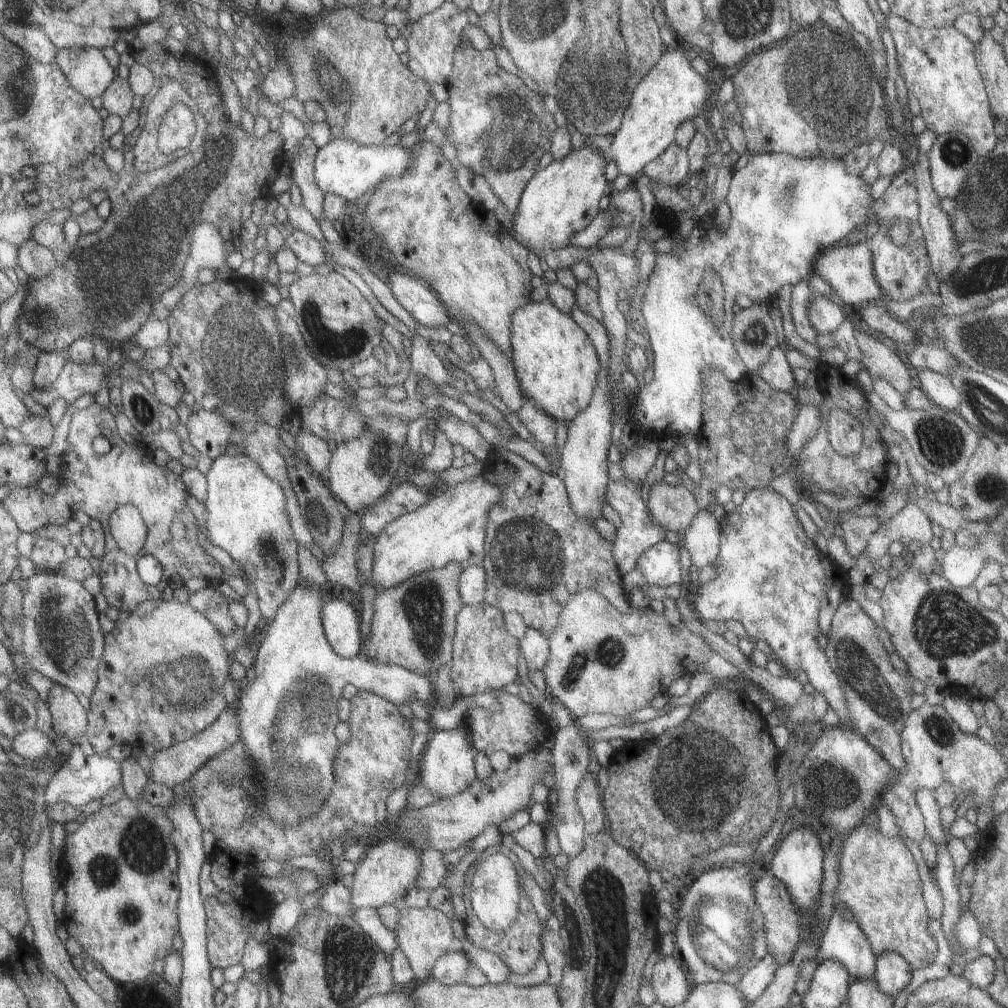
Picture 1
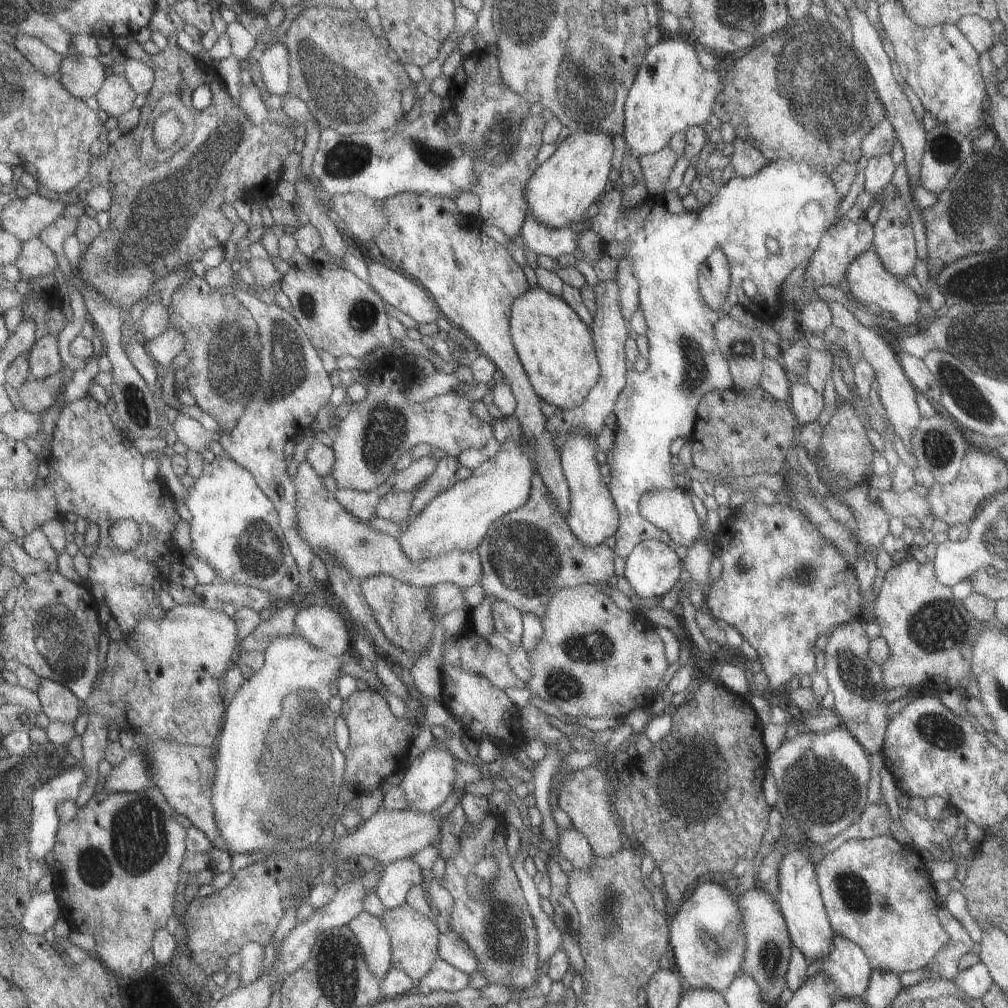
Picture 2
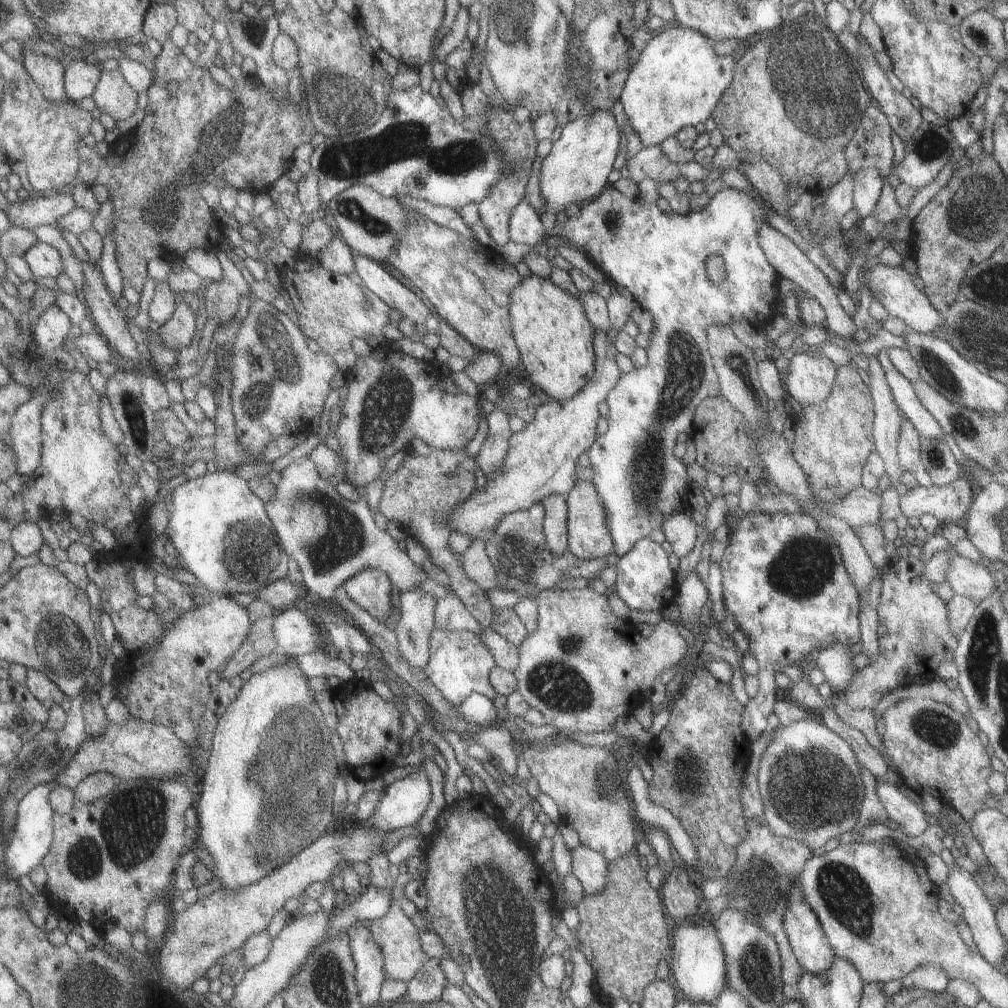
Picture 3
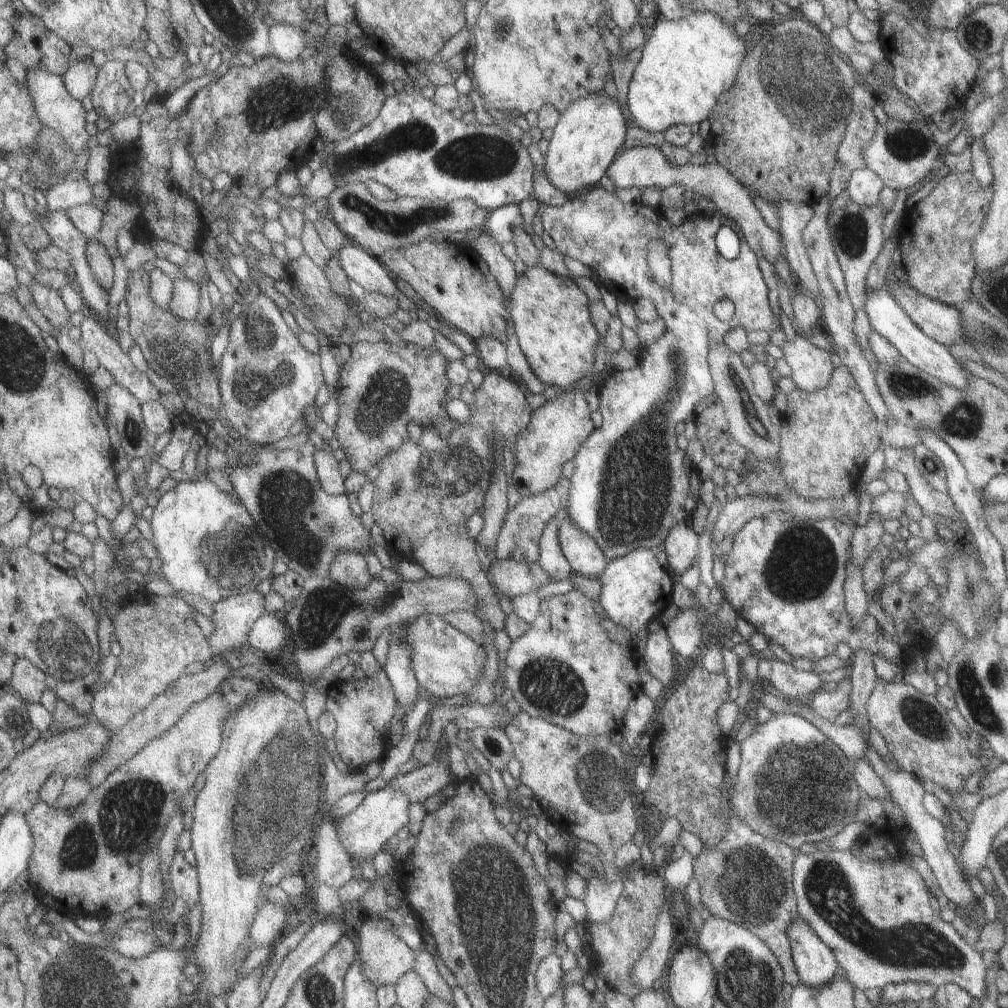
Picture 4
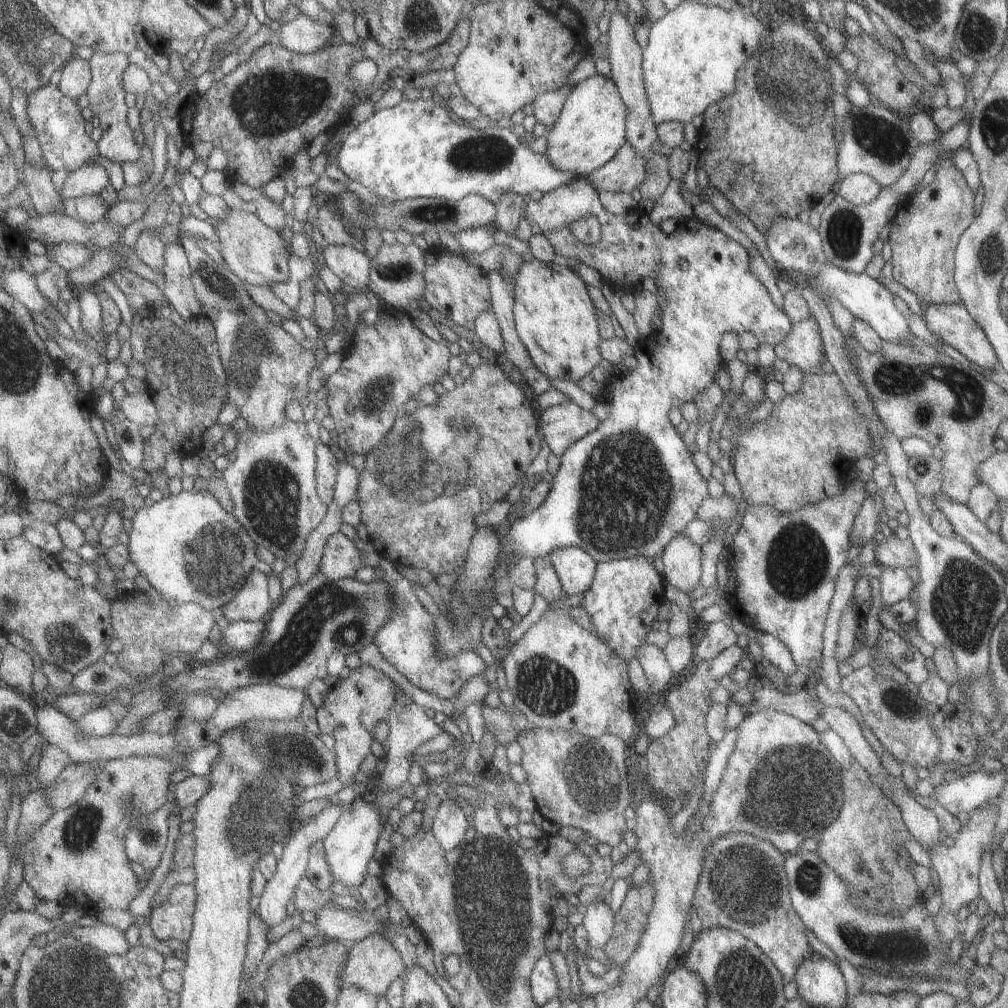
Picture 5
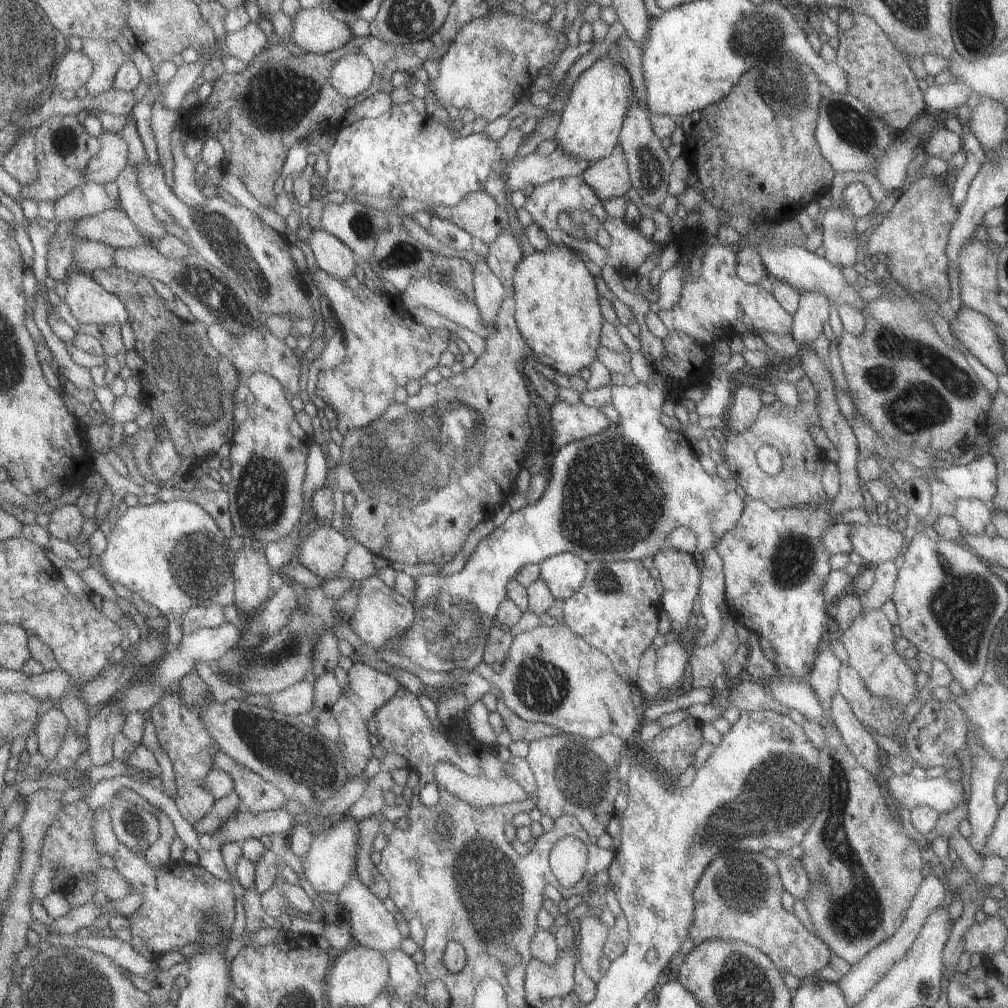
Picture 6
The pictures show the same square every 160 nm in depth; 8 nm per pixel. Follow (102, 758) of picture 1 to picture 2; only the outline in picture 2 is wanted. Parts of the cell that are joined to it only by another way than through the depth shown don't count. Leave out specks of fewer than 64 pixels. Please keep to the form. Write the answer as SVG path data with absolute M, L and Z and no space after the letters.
M75 766L60 776L53 778L41 788L37 788L31 796L32 822L29 826L29 860L44 860L51 850L57 845L57 832L60 830L61 822L58 814L58 807L69 799L76 800L81 793L81 788L85 785L85 770L81 766Z

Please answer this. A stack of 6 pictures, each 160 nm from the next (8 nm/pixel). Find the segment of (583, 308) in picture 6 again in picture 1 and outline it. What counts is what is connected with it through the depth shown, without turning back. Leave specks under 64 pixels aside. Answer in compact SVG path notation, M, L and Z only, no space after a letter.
M547 299L541 301L529 300L529 306L521 306L517 314L513 314L513 354L512 367L518 381L518 386L525 398L531 398L537 408L541 408L553 420L568 422L589 403L597 384L599 360L597 354L587 338L587 334L577 326L559 308L555 308Z

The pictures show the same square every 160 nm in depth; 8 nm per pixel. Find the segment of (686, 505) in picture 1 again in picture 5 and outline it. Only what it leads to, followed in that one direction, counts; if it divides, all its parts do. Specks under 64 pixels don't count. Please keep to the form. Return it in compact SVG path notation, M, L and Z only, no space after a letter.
M683 533L674 534L663 547L660 556L663 565L660 575L665 584L671 584L687 594L699 584L699 560L703 557L700 546L691 543Z

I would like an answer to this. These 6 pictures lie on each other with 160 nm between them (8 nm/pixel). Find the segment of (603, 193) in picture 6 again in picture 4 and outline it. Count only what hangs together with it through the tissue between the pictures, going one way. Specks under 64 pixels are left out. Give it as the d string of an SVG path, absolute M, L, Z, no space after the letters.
M646 145L629 147L623 150L621 156L617 156L607 167L605 174L607 174L614 187L637 187L642 189L658 186L662 189L669 185L681 185L687 191L691 190L700 194L701 197L710 198L715 205L716 212L734 222L739 236L743 237L747 246L751 248L757 257L761 257L771 264L777 259L784 260L784 248L779 233L771 229L763 221L759 211L755 209L745 186L735 180L730 172L726 172L725 167L720 167L715 162L705 162L700 165L687 162L684 165L674 165L661 154L657 146Z

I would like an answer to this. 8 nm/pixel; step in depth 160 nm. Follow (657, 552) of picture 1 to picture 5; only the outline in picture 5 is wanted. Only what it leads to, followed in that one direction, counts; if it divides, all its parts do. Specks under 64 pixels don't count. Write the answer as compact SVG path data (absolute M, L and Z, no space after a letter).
M644 556L598 562L591 584L583 592L581 606L601 639L626 664L635 657L641 640L649 632L657 610L665 600L663 578Z

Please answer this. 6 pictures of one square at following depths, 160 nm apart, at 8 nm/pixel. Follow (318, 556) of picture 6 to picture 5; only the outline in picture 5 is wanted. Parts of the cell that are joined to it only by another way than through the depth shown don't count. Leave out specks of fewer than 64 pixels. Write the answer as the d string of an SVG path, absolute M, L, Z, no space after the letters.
M339 531L327 543L320 571L332 579L355 580L357 572L364 567L359 551L355 542Z

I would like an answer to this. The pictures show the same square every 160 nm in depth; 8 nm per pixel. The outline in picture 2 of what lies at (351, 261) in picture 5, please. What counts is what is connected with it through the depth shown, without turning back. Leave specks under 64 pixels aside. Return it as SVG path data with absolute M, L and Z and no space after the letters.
M367 261L367 265L368 284L387 304L414 319L419 326L437 322L442 315L440 307L424 286L385 264Z

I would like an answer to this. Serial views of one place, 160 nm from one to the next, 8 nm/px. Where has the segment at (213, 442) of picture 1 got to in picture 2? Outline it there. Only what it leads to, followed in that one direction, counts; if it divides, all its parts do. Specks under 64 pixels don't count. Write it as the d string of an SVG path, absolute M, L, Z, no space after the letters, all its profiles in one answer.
M184 411L173 422L172 426L177 439L181 441L189 450L205 452L216 438L214 432L201 426L201 422L191 418Z

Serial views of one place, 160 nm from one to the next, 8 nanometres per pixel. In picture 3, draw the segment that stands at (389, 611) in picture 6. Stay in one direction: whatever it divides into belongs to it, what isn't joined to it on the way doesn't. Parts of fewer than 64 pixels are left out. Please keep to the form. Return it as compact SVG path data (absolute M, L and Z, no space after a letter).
M435 626L430 641L431 656L424 669L451 704L460 708L465 702L465 697L472 692L486 696L493 702L495 692L489 684L488 672L493 668L494 660L485 644L474 632L464 628L457 631Z

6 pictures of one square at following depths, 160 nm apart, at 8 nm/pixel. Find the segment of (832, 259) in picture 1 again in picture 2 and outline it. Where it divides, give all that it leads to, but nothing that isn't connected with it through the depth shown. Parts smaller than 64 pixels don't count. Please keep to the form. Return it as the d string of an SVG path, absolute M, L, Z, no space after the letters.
M865 250L857 258L851 260L851 264L845 270L844 281L849 284L848 296L857 300L863 307L875 304L881 311L888 312L893 320L899 322L901 329L914 328L916 318L919 316L919 300L917 296L901 278L895 278L893 274L889 274L885 270L885 266L881 264L873 250Z

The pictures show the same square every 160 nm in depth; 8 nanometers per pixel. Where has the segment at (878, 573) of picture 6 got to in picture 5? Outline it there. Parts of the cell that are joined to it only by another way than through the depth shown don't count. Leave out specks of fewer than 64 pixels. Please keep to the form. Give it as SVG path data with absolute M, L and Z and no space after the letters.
M885 567L878 581L880 600L888 605L907 597L914 587L911 577L903 567Z

